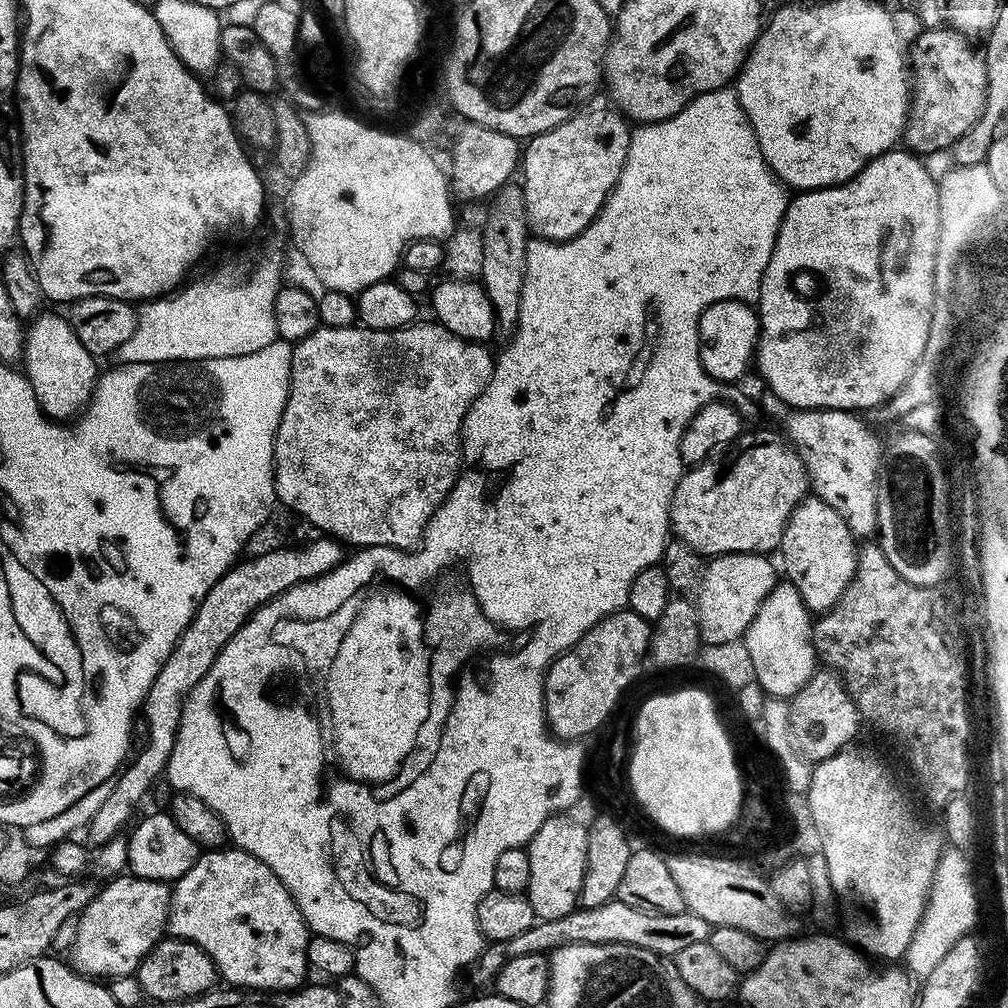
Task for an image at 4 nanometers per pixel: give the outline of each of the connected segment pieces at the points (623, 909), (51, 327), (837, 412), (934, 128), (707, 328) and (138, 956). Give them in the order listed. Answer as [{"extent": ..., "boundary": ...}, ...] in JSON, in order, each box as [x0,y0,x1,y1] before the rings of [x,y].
[{"extent":[471,899,712,986],"boundary":[[[618,899],[609,900],[592,908],[577,908],[562,918],[537,921],[530,930],[506,942],[489,943],[475,964],[471,965],[471,982],[476,986],[491,985],[502,966],[512,958],[528,956],[530,953],[548,954],[562,945],[570,944],[624,944],[650,950],[661,958],[674,958],[677,952],[691,943],[707,941],[712,925],[687,910],[674,915],[658,915],[626,906]]]},{"extent":[22,311,98,422],"boundary":[[[41,311],[27,325],[22,371],[31,382],[34,398],[45,416],[49,420],[68,422],[79,416],[92,398],[98,379],[98,360],[86,346],[82,346],[82,342],[78,342],[78,334],[74,334],[72,321],[67,315],[55,316],[48,311]]]},{"extent":[784,409,882,540],"boundary":[[[793,409],[785,415],[784,434],[803,460],[813,493],[837,510],[853,536],[866,540],[876,532],[876,482],[882,463],[882,444],[879,444],[871,428],[857,416],[857,413],[845,409]]]},{"extent":[905,26,987,156],"boundary":[[[950,26],[931,27],[922,31],[916,40],[919,50],[920,70],[914,74],[913,99],[909,107],[908,122],[905,125],[905,145],[917,155],[925,156],[932,151],[949,149],[972,129],[981,116],[987,98],[987,59],[972,46],[973,41]]]},{"extent":[698,300,760,386],"boundary":[[[747,300],[714,302],[698,322],[698,354],[706,374],[728,386],[740,380],[753,367],[756,344],[760,340],[760,314]]]},{"extent":[70,874,172,982],"boundary":[[[131,874],[111,877],[105,884],[108,885],[97,891],[79,915],[70,964],[81,976],[113,982],[123,976],[136,976],[146,956],[165,939],[172,890],[163,880],[147,880]]]}]

